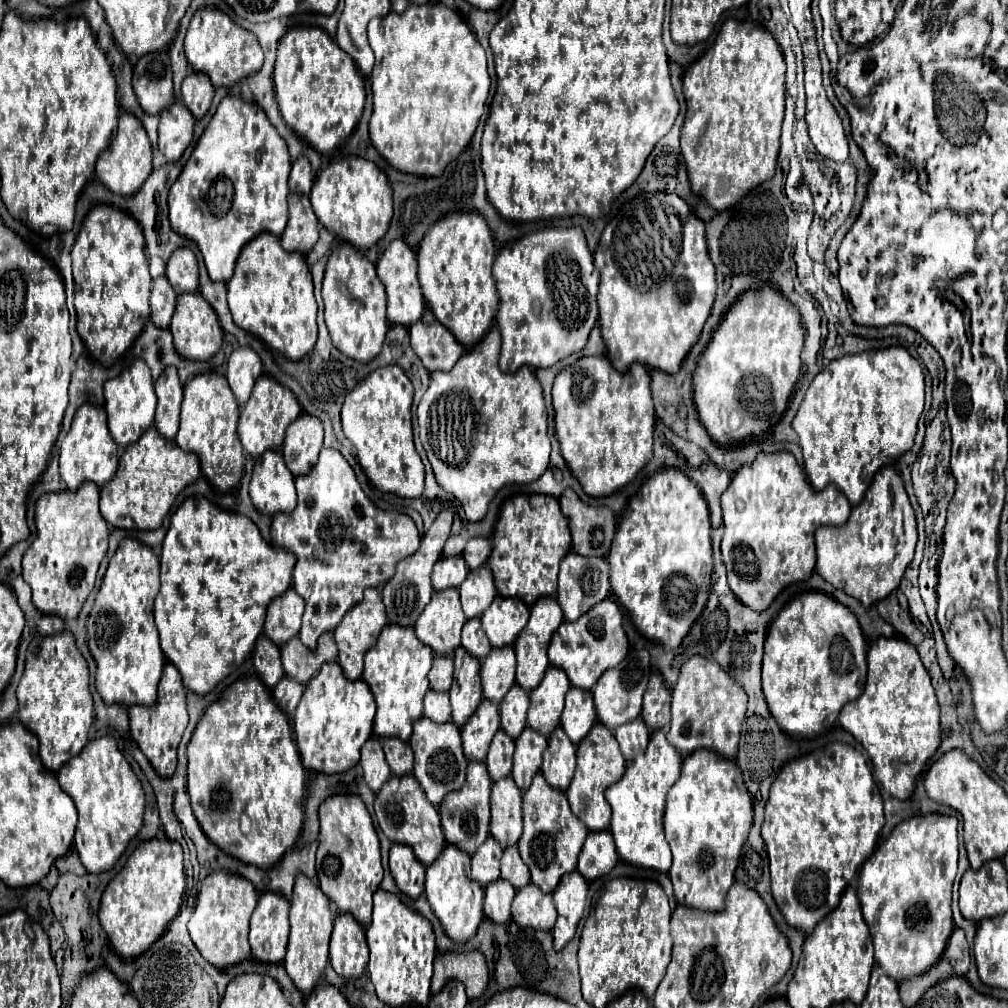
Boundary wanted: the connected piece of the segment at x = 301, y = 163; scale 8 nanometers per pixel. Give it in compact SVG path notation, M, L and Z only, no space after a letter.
M302 155L302 157L298 157L298 159L292 163L288 187L290 187L290 191L294 191L294 193L308 195L308 193L310 193L310 187L312 187L312 181L314 181L314 173L312 173L310 161Z

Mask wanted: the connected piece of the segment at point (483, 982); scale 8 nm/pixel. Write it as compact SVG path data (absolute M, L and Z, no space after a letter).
M480 951L470 953L438 953L434 959L432 993L438 993L448 979L464 983L470 999L480 997L488 985L488 967Z

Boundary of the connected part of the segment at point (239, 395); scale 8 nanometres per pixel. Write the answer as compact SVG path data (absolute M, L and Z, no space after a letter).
M238 347L228 357L226 379L240 407L250 399L256 379L262 375L262 361L252 347Z

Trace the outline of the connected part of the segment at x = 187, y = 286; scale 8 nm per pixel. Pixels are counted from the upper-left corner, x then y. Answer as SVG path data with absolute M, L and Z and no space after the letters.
M180 247L170 255L166 265L166 277L176 293L198 291L198 265L196 255L188 247Z

